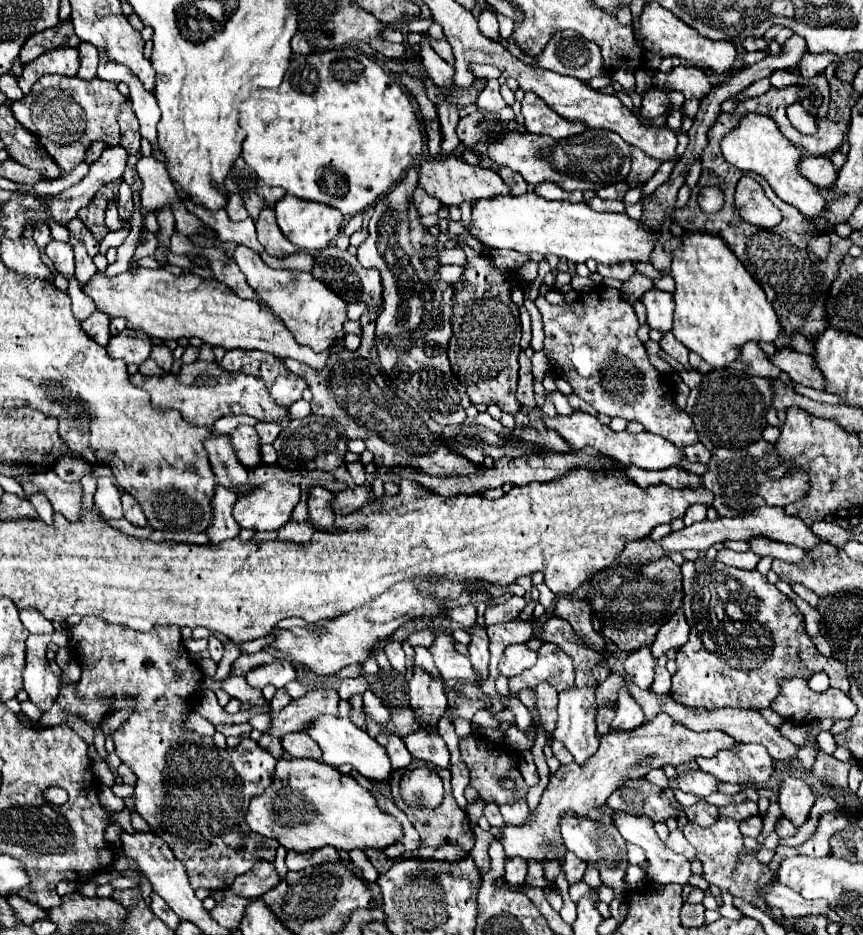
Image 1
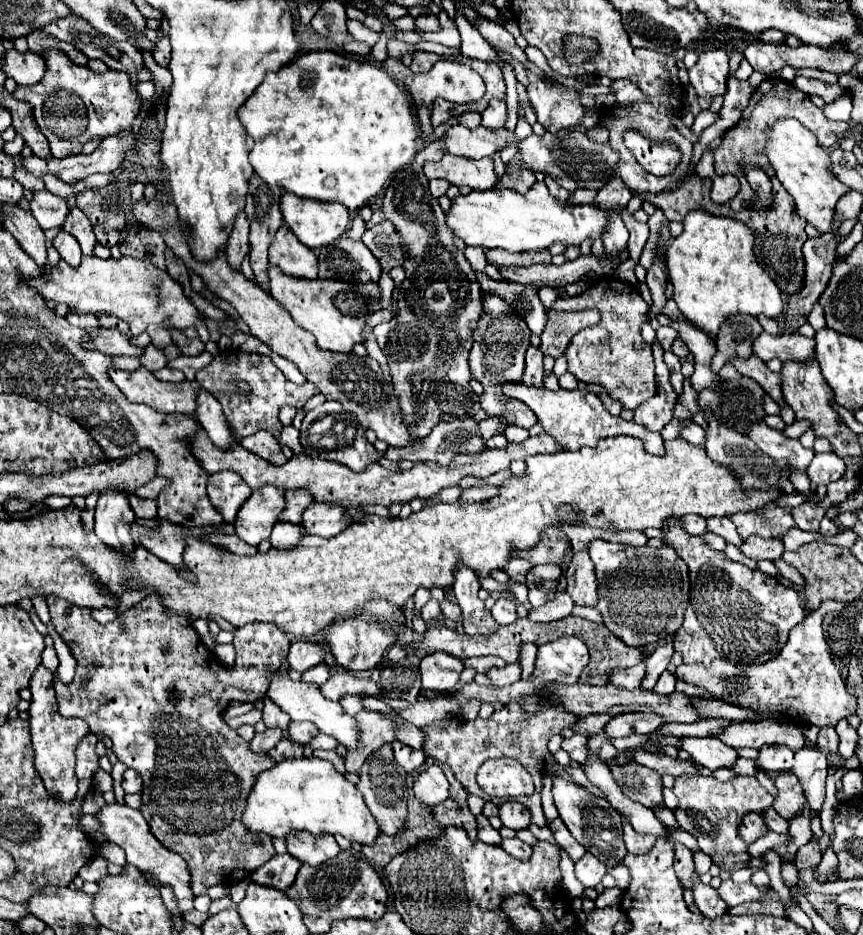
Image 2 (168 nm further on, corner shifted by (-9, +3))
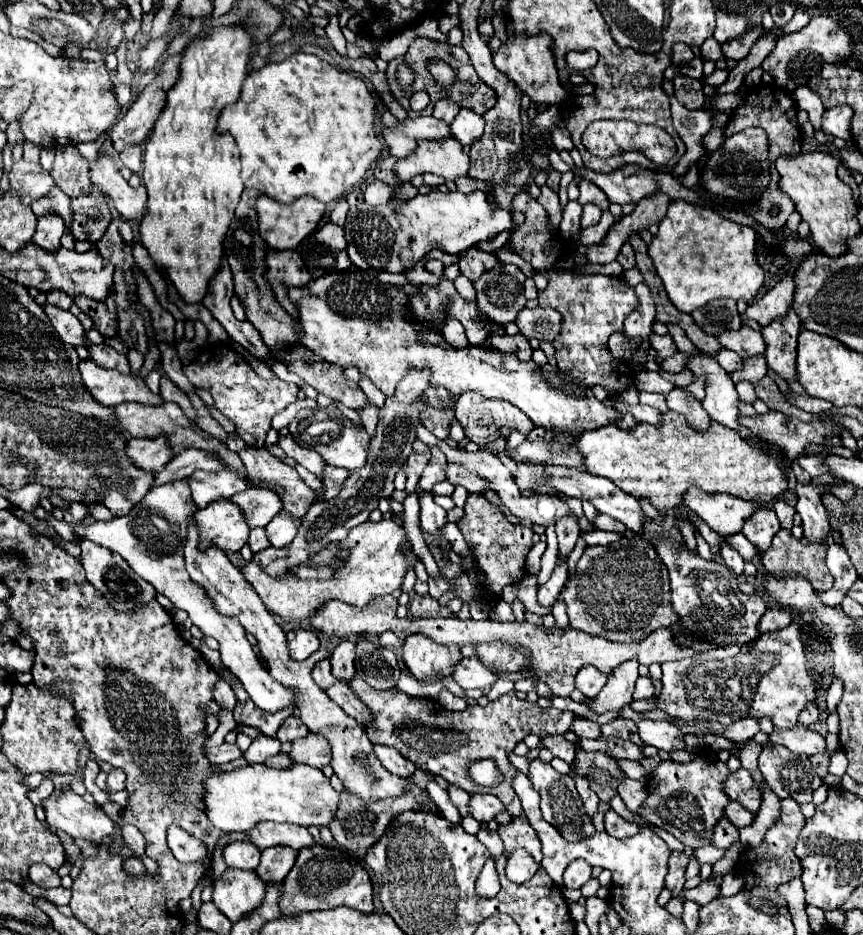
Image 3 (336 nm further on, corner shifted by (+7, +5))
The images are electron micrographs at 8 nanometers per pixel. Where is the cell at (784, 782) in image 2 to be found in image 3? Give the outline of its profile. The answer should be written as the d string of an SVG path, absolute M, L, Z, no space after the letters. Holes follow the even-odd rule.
M740 768L732 772L732 776L724 782L724 792L732 798L742 802L750 812L758 812L762 804L762 792L760 784L752 778L752 774L746 768Z

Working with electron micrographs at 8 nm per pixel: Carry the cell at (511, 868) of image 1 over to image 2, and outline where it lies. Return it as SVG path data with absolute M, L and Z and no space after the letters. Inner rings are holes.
M518 838L502 840L502 842L500 842L500 846L502 846L510 856L514 856L514 858L518 858L518 860L528 860L528 858L530 858L530 854L532 854L532 848L530 848L528 844L520 842Z

